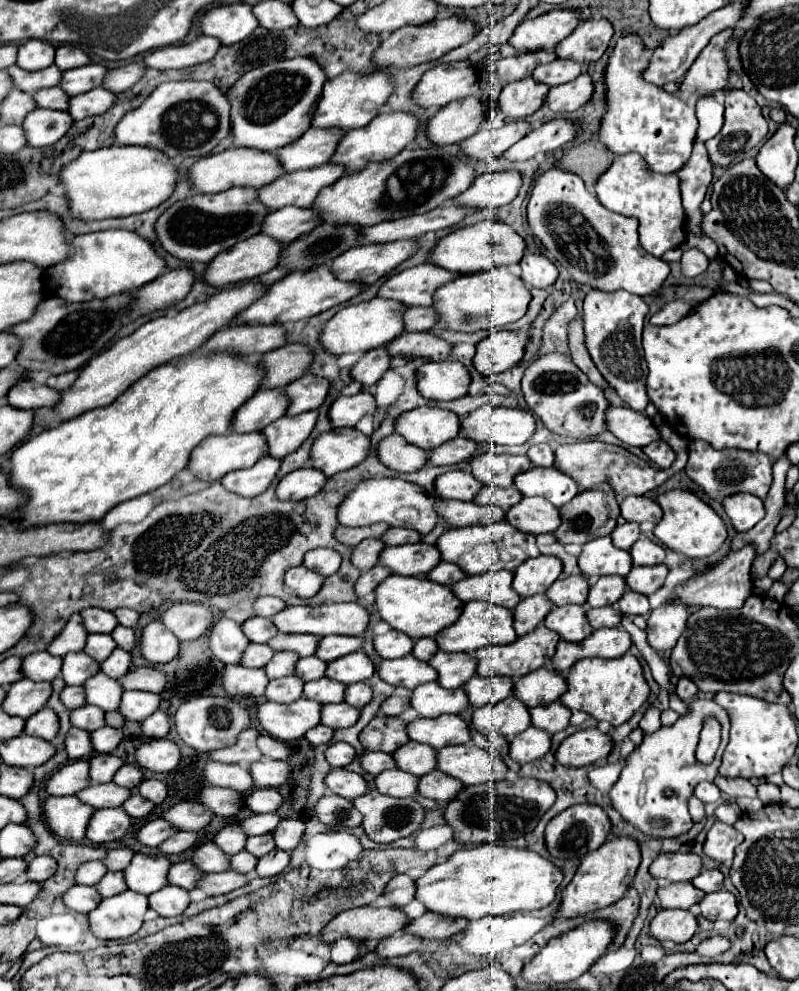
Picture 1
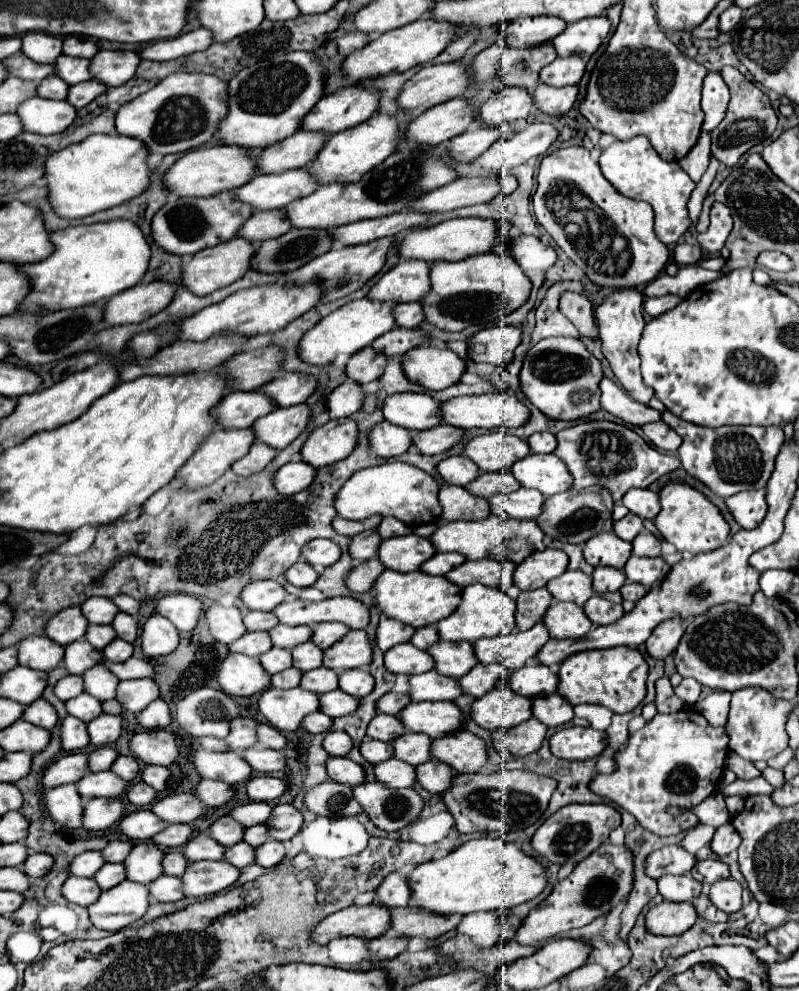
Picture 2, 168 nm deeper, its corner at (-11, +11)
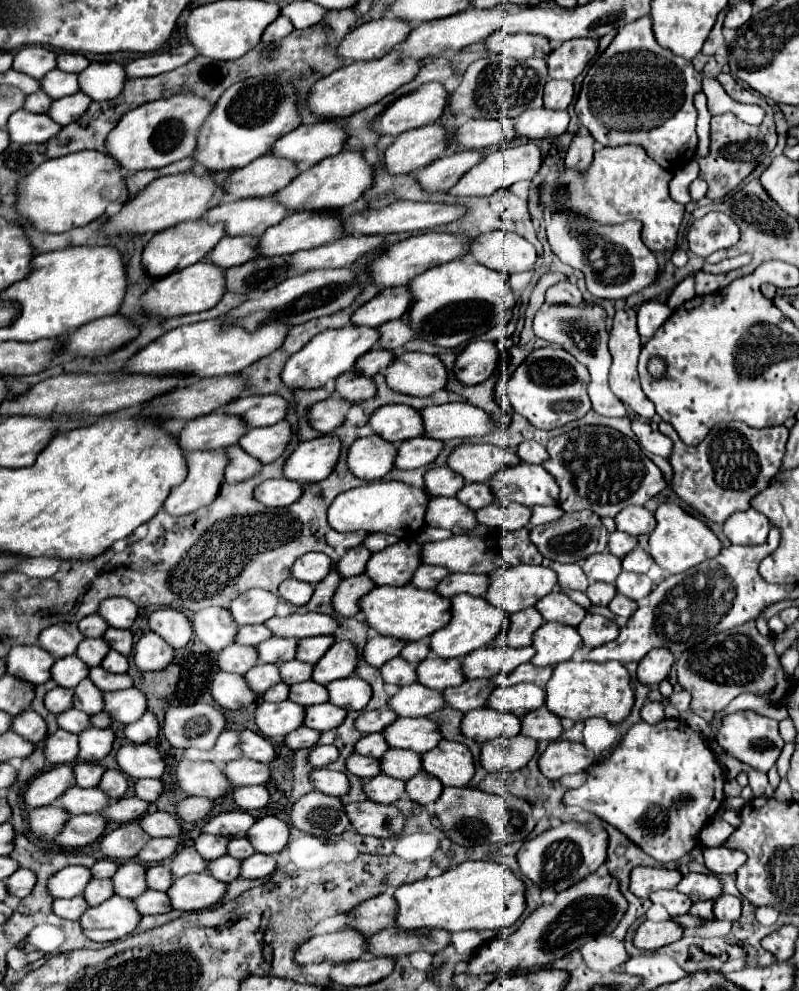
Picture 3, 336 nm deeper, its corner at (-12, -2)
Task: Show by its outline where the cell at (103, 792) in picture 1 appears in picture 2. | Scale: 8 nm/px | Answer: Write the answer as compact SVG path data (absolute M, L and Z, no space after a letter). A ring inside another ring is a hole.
M112 770L106 772L88 772L78 784L78 792L84 800L92 800L98 796L106 796L106 798L120 798L126 792L128 782L120 780L120 776L116 776Z

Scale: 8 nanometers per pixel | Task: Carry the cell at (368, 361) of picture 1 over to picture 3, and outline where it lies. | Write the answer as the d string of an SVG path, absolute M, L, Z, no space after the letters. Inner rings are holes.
M343 373L335 379L335 393L349 401L349 403L363 403L371 397L375 397L375 383L369 377L361 377L357 373Z

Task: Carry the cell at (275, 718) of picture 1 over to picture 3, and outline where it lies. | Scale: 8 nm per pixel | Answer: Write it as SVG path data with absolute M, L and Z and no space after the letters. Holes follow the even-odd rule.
M289 699L281 703L261 701L255 709L255 723L261 735L271 737L275 741L281 741L285 733L291 733L297 727L301 727L303 717L305 717L305 709Z

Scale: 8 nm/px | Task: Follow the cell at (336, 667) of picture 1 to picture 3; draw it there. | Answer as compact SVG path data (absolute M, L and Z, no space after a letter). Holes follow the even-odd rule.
M335 641L327 653L313 667L313 681L327 685L335 679L345 679L353 675L357 665L357 651L349 641Z

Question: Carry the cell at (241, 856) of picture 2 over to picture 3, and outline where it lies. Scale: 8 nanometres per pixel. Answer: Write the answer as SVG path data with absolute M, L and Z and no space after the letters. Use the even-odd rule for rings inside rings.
M223 855L219 859L213 859L207 863L207 873L211 877L215 877L217 881L223 881L223 883L231 883L233 879L239 877L239 861L229 857L229 855Z

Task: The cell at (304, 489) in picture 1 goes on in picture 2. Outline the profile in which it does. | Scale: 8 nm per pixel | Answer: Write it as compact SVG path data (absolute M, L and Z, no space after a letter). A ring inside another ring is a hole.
M298 460L298 462L288 462L284 464L276 476L274 476L274 486L280 494L284 496L292 496L296 492L302 492L304 488L308 488L308 484L312 484L312 480L316 478L316 468L312 468L310 464Z

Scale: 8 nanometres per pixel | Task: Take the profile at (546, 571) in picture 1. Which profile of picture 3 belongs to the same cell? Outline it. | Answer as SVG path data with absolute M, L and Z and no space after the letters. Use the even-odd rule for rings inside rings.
M543 565L503 567L489 573L489 589L485 599L505 609L507 615L533 607L541 597L553 591L557 575Z

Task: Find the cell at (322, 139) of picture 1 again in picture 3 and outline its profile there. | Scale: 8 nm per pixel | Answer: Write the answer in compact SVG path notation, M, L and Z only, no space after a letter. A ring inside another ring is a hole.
M263 155L249 165L235 169L223 183L223 191L235 199L267 197L283 189L299 173L297 165Z

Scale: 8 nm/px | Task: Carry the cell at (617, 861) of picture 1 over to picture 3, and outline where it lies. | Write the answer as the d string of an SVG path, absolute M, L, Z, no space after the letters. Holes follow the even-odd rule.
M593 873L593 877L585 877L581 885L573 885L573 889L557 893L553 905L537 907L515 933L507 935L505 939L493 939L489 943L483 943L473 955L473 959L467 963L467 973L481 975L481 973L501 973L505 969L513 971L513 969L549 967L553 961L569 955L583 943L613 933L625 911L627 901L619 893L617 881L611 875L601 877Z

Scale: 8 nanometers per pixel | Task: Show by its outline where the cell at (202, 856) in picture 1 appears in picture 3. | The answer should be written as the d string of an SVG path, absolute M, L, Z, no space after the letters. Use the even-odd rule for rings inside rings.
M183 847L171 857L169 869L173 873L173 879L177 879L189 873L203 873L207 869L207 861L195 851L195 847Z

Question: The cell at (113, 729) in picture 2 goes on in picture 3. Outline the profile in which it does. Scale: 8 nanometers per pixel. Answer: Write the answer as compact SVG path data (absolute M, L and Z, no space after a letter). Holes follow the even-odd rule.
M89 727L85 733L79 735L79 761L99 761L103 759L113 747L113 731L111 729L97 729Z

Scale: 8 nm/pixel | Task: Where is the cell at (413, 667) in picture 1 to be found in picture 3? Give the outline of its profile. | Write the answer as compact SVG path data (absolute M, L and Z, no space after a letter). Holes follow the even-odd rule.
M395 657L395 659L387 661L381 667L381 675L383 675L383 681L385 683L395 683L395 685L409 685L409 683L415 683L417 681L415 667L409 665L401 657Z

